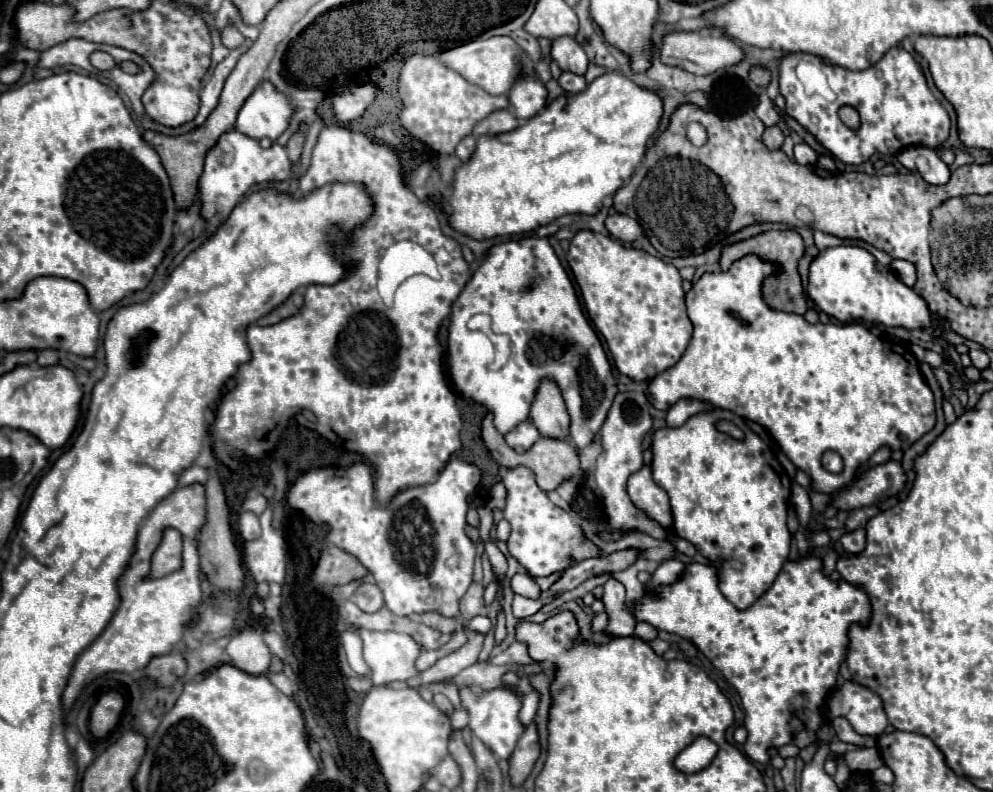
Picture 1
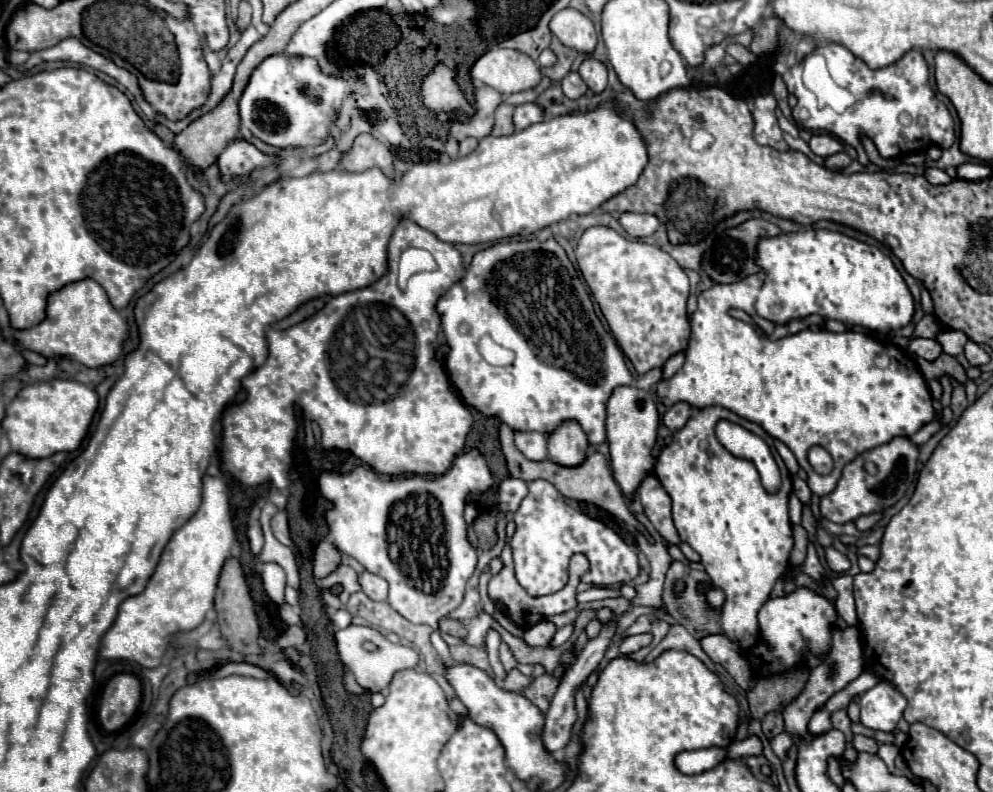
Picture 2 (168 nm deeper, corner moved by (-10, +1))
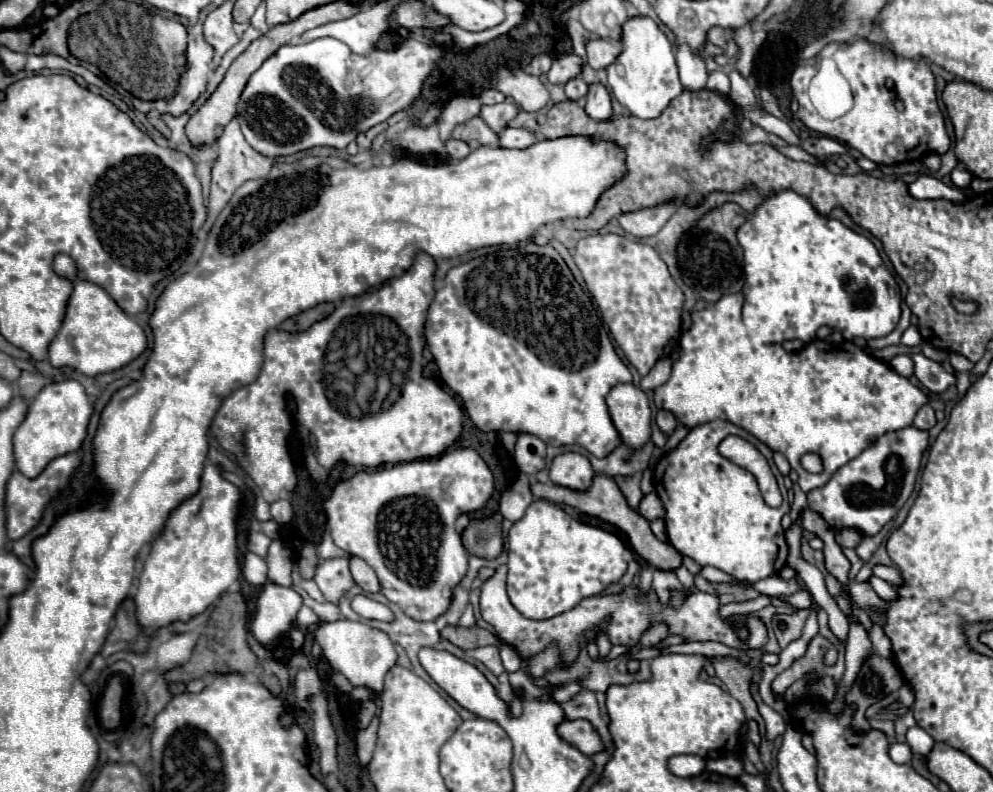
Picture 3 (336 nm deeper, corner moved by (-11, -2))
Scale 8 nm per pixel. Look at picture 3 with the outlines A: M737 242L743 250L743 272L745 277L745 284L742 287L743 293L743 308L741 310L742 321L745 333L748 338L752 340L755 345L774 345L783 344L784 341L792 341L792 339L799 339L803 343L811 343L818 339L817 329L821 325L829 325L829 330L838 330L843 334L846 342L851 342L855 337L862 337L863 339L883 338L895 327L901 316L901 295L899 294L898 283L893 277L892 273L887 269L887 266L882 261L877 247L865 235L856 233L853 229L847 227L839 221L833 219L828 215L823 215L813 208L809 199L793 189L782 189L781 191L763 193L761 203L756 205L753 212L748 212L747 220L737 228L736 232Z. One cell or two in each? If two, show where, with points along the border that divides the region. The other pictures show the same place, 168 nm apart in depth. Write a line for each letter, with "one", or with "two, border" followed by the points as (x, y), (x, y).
A: one

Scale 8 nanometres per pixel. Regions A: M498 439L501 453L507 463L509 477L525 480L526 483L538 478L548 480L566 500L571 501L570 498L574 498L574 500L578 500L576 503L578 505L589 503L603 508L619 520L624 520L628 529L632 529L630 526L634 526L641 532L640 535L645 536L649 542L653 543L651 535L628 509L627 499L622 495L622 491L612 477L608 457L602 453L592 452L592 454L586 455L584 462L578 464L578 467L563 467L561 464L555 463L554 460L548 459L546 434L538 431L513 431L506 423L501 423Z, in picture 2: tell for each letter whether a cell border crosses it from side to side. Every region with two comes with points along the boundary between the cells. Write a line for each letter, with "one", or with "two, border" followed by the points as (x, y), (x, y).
A: two, border (515, 431), (514, 444), (529, 459), (547, 459)

